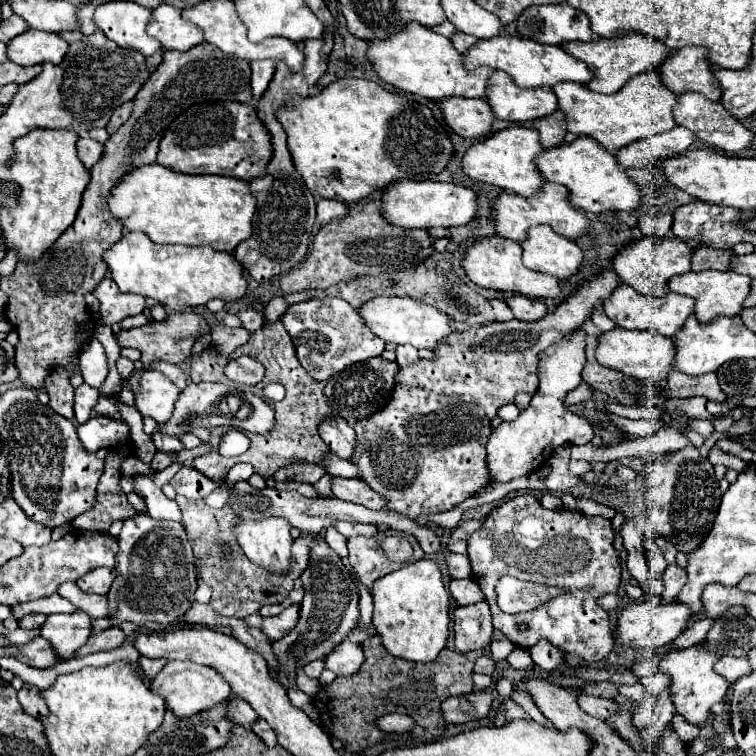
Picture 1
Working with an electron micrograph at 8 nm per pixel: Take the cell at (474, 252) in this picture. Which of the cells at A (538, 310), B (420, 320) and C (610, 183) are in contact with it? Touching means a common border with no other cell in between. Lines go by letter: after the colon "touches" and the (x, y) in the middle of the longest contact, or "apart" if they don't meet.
A: touches (529, 297)
B: apart
C: apart

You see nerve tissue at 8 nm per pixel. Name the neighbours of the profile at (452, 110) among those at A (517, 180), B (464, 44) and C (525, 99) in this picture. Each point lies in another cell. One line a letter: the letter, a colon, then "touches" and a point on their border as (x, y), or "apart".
A: touches (484, 137)
B: apart
C: touches (491, 107)

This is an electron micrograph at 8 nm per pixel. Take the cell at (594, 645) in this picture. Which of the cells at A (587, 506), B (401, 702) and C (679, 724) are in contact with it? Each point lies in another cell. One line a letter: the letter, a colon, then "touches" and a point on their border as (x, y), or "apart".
A: touches (593, 517)
B: apart
C: apart

